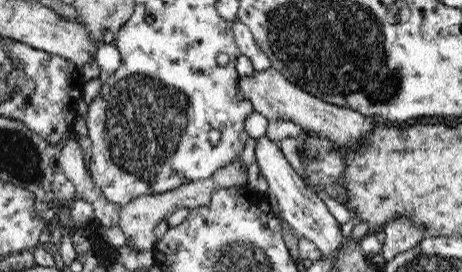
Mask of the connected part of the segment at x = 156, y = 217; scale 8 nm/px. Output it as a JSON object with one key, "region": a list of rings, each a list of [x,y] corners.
{"region":[[[235,161],[219,171],[215,171],[209,179],[187,181],[179,187],[163,192],[162,194],[145,194],[135,197],[131,203],[121,206],[119,225],[126,235],[127,245],[134,247],[139,251],[151,251],[157,245],[155,238],[155,226],[167,220],[171,213],[177,208],[189,207],[189,209],[197,206],[210,206],[210,195],[218,187],[242,186],[246,183],[246,173],[241,175],[239,170],[240,161]]]}

